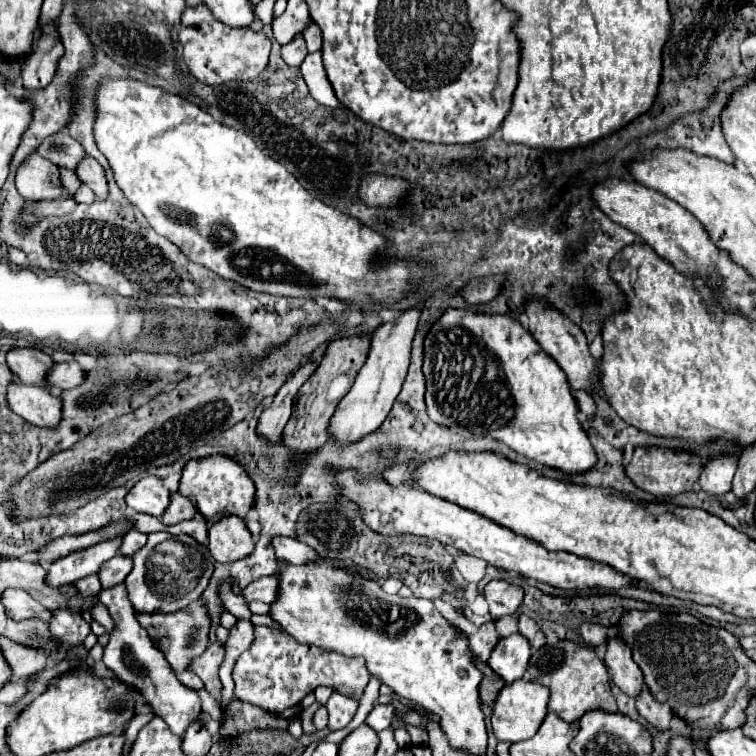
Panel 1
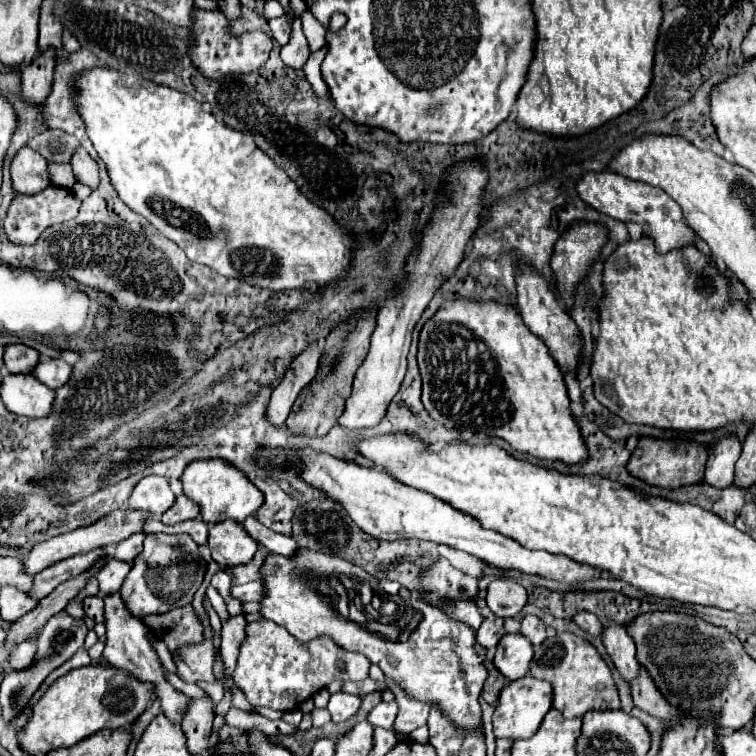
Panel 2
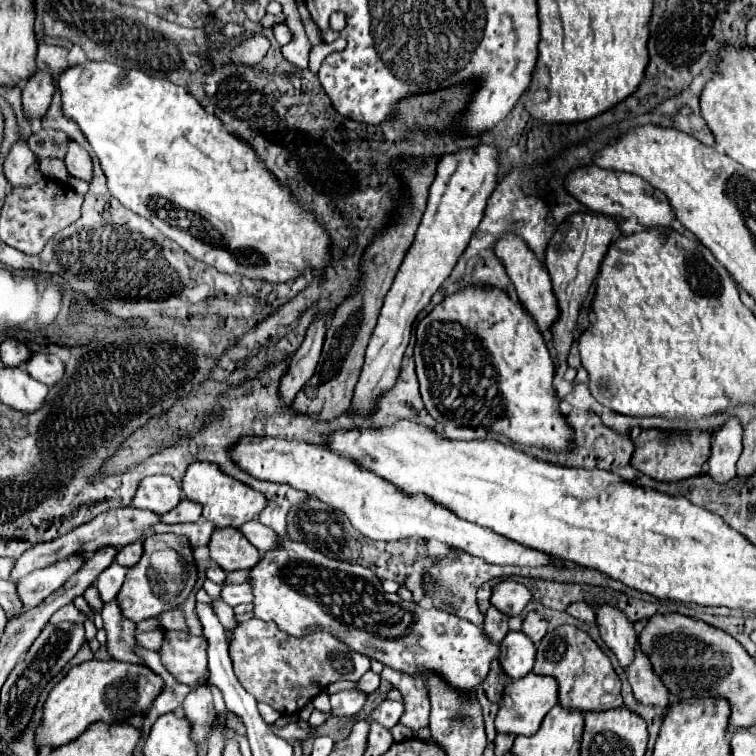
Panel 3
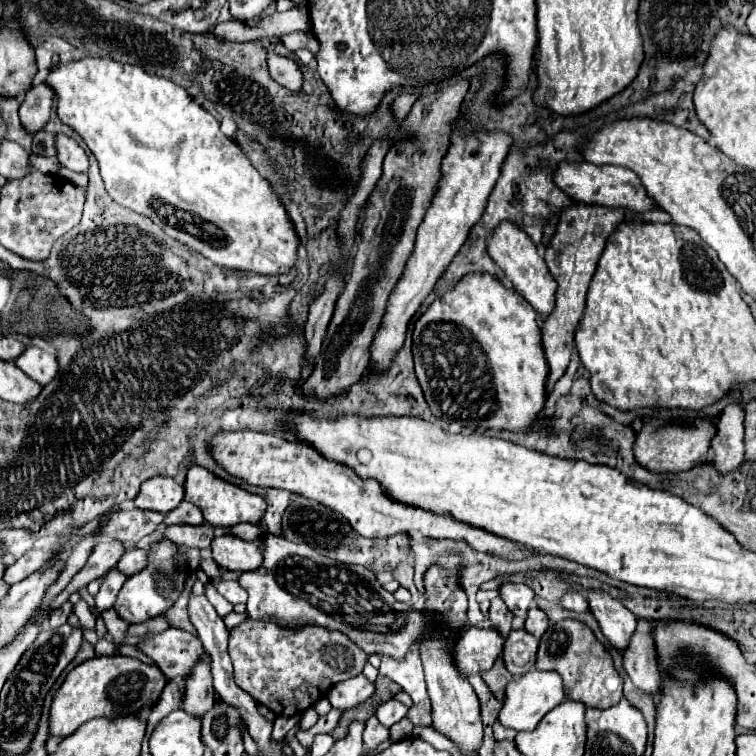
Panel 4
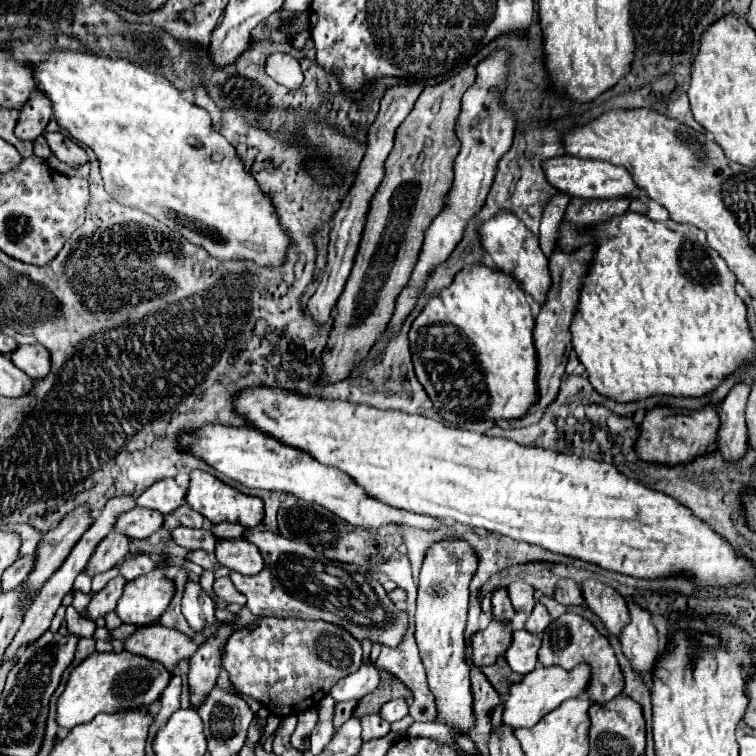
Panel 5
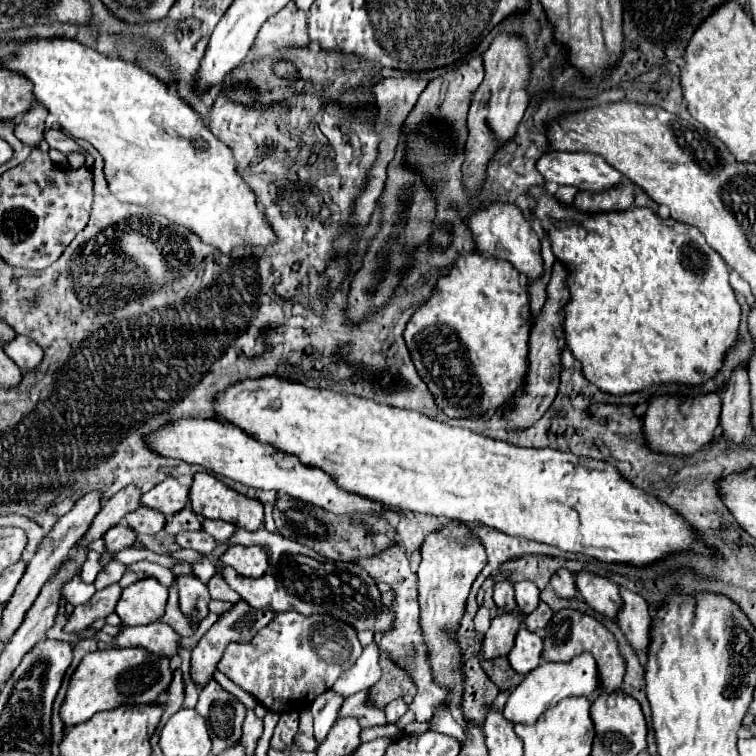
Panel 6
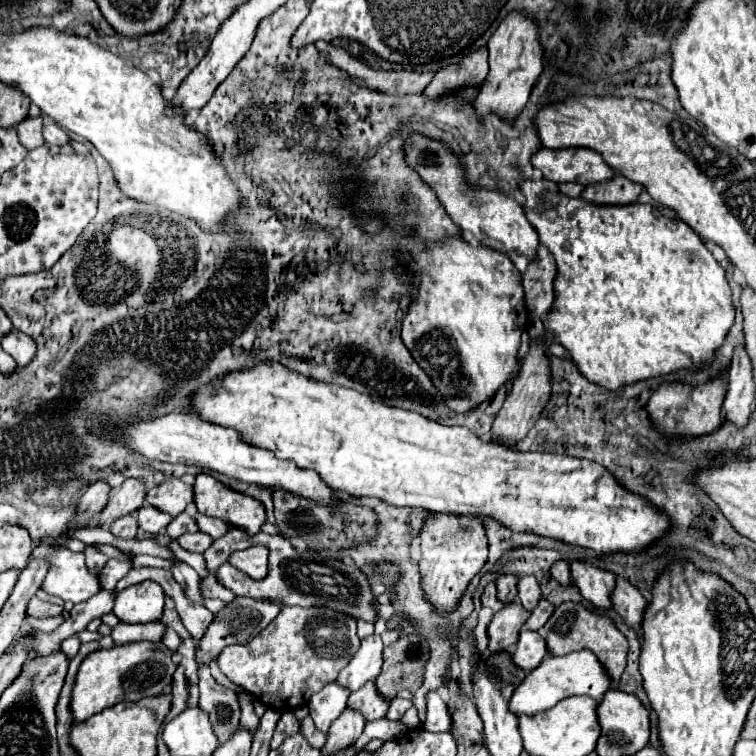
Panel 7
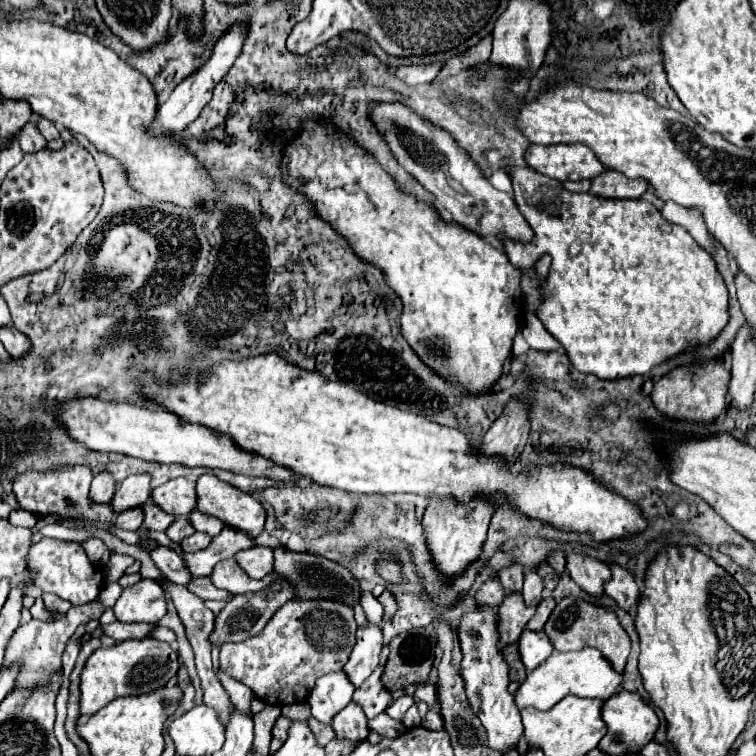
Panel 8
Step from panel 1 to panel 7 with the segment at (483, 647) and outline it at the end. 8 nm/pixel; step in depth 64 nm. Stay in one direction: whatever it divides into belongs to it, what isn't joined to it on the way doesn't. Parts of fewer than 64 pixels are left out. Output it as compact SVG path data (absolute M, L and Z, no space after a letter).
M500 576L498 580L496 580L496 588L498 588L498 600L502 602L502 604L512 604L514 602L514 598L516 598L516 576Z

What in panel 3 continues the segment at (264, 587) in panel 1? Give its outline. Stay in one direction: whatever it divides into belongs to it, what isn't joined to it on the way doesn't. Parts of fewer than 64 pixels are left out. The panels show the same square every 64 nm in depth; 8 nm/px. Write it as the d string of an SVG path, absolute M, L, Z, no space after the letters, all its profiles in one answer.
M224 584L222 586L222 600L228 606L238 606L244 602L252 602L254 594L252 594L252 584Z

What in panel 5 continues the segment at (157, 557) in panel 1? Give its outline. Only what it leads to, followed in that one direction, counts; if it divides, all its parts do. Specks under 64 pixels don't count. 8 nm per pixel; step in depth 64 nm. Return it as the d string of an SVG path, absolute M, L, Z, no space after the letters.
M156 562L156 568L150 574L142 574L124 586L124 594L116 606L116 614L126 624L150 624L156 622L176 594L176 584L162 566Z

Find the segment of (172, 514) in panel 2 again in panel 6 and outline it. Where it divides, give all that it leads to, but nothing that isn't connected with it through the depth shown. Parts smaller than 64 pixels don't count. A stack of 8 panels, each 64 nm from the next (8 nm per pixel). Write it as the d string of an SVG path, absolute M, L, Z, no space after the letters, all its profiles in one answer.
M190 508L176 512L172 518L166 520L166 526L164 526L164 530L170 534L178 534L180 530L200 530L200 528L202 528L202 520Z

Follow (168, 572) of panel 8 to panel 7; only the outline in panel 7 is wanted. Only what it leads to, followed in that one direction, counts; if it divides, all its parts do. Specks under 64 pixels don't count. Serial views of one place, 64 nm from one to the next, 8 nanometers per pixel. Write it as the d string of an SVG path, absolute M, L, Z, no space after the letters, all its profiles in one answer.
M180 562L180 564L176 564L170 572L172 572L174 580L182 586L186 598L188 598L194 606L202 606L202 604L204 604L204 596L202 596L202 592L200 592L200 576L196 574L196 570L190 568L188 564Z

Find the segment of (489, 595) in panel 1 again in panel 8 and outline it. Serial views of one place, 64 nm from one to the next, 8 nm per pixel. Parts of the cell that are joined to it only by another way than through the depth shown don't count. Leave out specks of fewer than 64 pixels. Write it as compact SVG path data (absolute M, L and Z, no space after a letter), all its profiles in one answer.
M526 572L520 594L522 594L526 606L536 606L542 600L542 578L536 572Z

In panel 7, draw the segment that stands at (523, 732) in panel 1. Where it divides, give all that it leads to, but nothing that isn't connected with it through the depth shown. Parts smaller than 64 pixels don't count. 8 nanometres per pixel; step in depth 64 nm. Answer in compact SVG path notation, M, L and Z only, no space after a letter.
M580 650L560 658L546 656L544 662L536 670L532 670L524 678L524 682L514 690L508 706L510 712L516 716L534 716L538 712L556 706L556 702L568 696L590 696L600 702L600 698L606 694L608 688L612 688L612 680L608 678L608 674L604 674L604 668L600 668L600 662L592 652Z

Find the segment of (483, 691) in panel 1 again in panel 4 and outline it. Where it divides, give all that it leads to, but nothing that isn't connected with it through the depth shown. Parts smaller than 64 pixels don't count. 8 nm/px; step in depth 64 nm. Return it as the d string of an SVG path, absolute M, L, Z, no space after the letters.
M498 658L498 660L494 662L494 668L492 668L490 672L484 672L484 674L480 674L480 676L482 676L482 680L488 684L492 696L494 696L496 700L504 700L504 688L506 688L506 684L512 680L512 674L508 674L508 670L506 670L502 658Z

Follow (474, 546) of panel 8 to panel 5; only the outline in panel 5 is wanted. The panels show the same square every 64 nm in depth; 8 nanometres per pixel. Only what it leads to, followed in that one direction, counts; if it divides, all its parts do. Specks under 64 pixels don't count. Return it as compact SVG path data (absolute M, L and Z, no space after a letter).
M448 540L434 544L424 558L418 586L416 608L416 644L426 668L428 686L436 700L438 718L454 732L466 736L474 720L474 700L470 688L470 666L464 658L464 628L468 614L468 584L478 566L472 548L464 540Z

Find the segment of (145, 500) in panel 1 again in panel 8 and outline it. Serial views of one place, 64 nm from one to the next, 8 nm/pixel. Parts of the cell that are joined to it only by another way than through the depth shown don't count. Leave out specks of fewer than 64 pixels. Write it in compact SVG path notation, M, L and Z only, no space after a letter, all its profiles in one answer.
M186 478L168 480L166 484L152 488L150 500L172 516L186 516L196 504L194 482L188 482Z

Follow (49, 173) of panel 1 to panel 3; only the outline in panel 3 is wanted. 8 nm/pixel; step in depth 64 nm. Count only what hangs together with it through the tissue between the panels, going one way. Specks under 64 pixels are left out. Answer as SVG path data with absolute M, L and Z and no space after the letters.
M24 142L12 146L4 162L4 174L12 186L34 186L44 178L38 166L38 156Z

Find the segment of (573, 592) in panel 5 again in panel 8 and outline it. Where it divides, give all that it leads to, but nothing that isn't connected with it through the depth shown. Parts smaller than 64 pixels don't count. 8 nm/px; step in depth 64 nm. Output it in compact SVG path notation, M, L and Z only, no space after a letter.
M562 552L552 554L552 556L548 558L548 564L554 568L554 572L556 572L558 576L562 576L562 574L564 574L564 570L566 570L566 558L564 558L564 554L562 554Z

